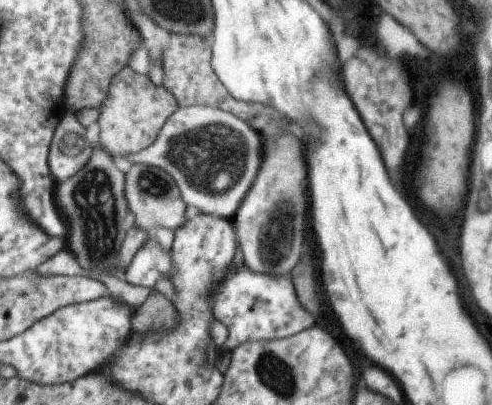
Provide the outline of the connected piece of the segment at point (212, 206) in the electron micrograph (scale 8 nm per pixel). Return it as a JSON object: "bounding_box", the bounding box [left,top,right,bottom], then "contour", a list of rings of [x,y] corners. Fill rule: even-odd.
{"bounding_box":[128,106,260,220],"contour":[[[210,106],[178,107],[178,109],[172,113],[170,119],[163,125],[162,131],[159,132],[158,139],[154,140],[152,145],[148,145],[148,147],[142,149],[142,151],[128,153],[128,155],[130,155],[131,164],[154,166],[164,170],[170,175],[178,186],[180,195],[186,204],[194,206],[199,212],[208,215],[212,214],[216,217],[226,218],[228,220],[233,217],[235,211],[238,209],[244,194],[248,191],[248,187],[250,187],[250,183],[252,183],[252,179],[254,179],[254,175],[256,175],[256,169],[258,169],[258,165],[260,165],[260,139],[258,139],[258,135],[254,133],[254,129],[250,129],[246,122],[243,122],[241,119],[238,119],[236,116],[233,116],[231,113],[225,112],[224,110]]]}

